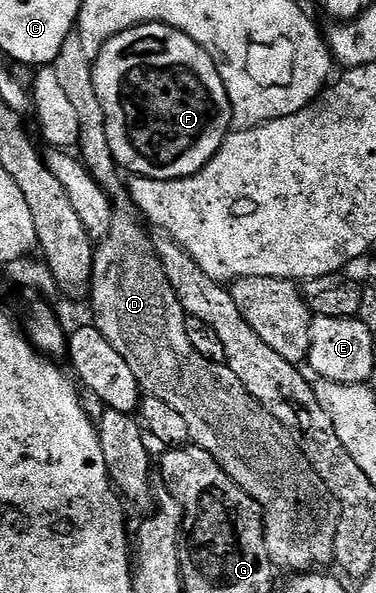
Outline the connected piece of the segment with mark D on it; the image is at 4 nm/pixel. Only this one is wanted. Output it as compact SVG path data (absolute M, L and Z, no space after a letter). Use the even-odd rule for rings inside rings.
M78 33L66 37L54 66L59 84L78 116L78 158L112 201L110 233L99 240L92 266L90 304L96 318L94 325L122 353L122 361L138 377L141 392L166 401L166 405L182 413L189 440L206 449L260 506L273 568L292 571L288 573L316 573L331 568L337 516L330 489L306 461L302 449L294 445L294 437L286 433L270 409L250 397L246 385L234 377L228 364L210 361L190 345L184 310L166 277L153 236L148 236L149 228L137 214L126 183L120 180L122 171L112 155L110 137L106 137L106 117L94 85L94 61L86 57Z

